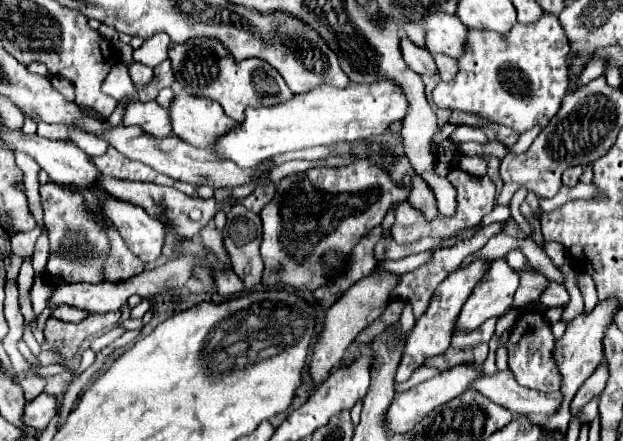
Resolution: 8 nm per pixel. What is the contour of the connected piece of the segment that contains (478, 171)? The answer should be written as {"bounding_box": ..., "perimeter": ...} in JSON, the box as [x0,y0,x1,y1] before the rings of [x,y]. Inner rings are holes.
{"bounding_box":[459,155,487,176],"perimeter":[[[463,155],[459,162],[459,167],[472,175],[484,176],[487,172],[487,162],[478,156]]]}

